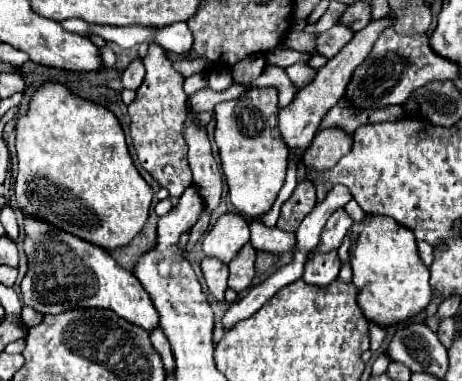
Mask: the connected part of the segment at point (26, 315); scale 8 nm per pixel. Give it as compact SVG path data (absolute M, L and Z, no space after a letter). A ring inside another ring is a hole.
M28 306L22 308L21 316L23 322L29 327L39 324L43 319L43 314L37 312L33 308L29 308Z

